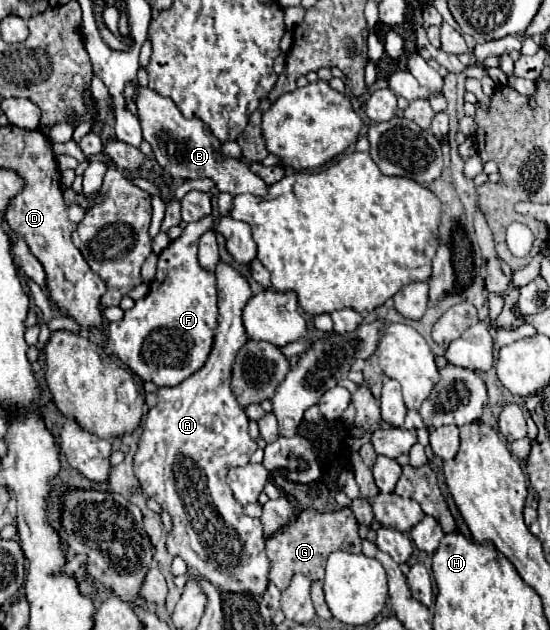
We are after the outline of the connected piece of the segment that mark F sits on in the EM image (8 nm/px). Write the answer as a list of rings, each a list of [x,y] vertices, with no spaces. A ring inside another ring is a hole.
[[[203,217],[203,221],[197,221],[195,225],[187,225],[181,233],[179,239],[175,239],[173,243],[169,243],[161,253],[159,253],[159,263],[157,263],[157,277],[153,279],[153,283],[149,285],[149,293],[139,299],[135,303],[133,309],[125,311],[125,317],[117,323],[109,323],[107,327],[107,347],[109,351],[121,361],[125,363],[133,373],[137,373],[143,381],[151,381],[157,387],[175,387],[179,385],[183,379],[187,379],[189,375],[193,375],[195,371],[199,371],[203,367],[203,363],[207,361],[207,355],[211,351],[213,345],[213,331],[217,325],[217,285],[215,285],[215,275],[207,273],[199,261],[197,261],[197,243],[199,243],[199,235],[203,235],[207,229],[211,229],[213,225],[213,217]],[[167,341],[169,347],[167,351],[163,351],[161,347],[151,347],[151,359],[147,359],[145,351],[147,351],[147,343],[161,343]]]

